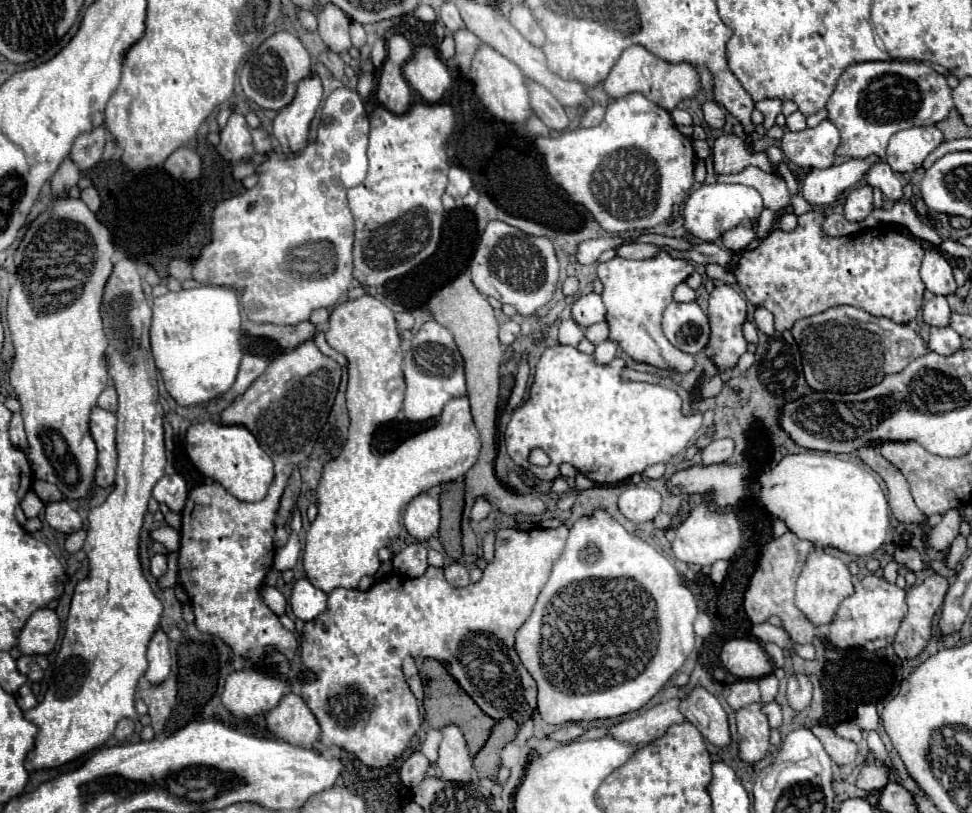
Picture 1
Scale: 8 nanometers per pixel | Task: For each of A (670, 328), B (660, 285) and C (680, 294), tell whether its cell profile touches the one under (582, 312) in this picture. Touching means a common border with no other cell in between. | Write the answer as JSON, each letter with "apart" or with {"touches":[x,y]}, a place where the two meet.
{"A":"apart","B":{"touches":[604,306]},"C":"apart"}

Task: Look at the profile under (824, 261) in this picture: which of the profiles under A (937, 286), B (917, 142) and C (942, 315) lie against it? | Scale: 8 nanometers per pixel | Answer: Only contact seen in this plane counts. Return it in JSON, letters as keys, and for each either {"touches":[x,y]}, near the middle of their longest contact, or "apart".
{"A":{"touches":[920,268]},"B":"apart","C":{"touches":[920,309]}}

